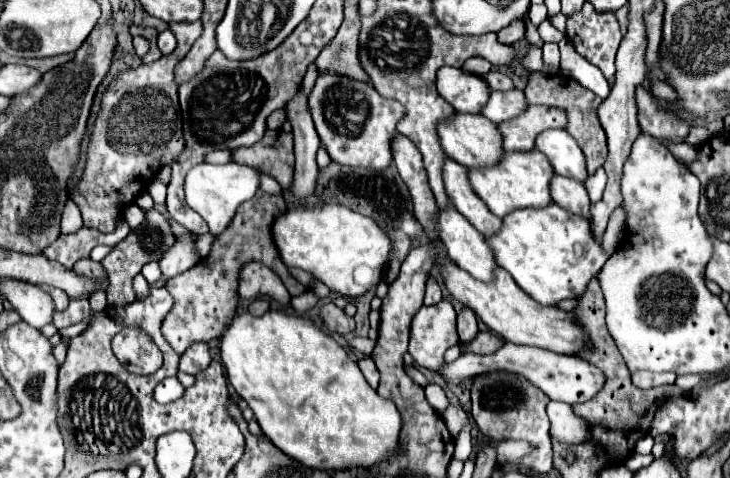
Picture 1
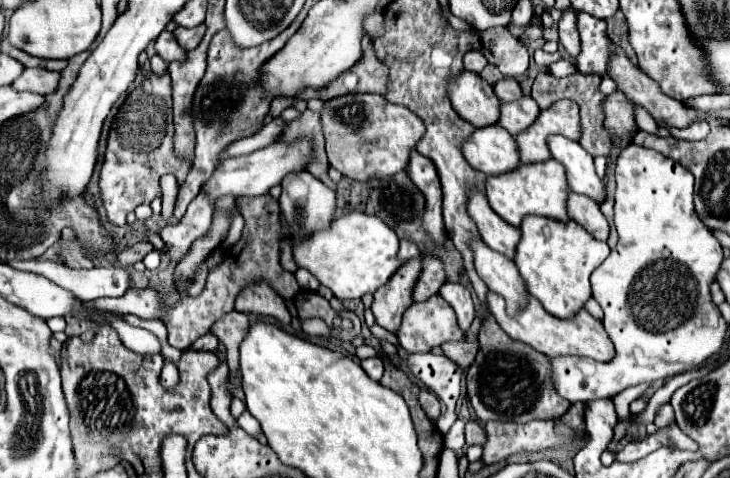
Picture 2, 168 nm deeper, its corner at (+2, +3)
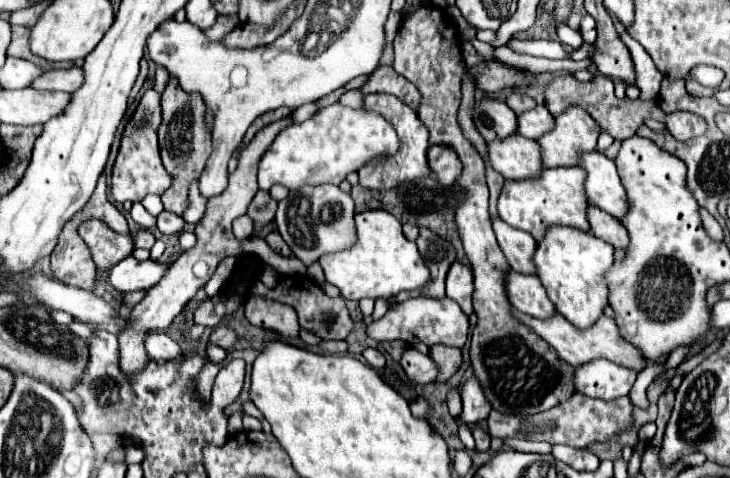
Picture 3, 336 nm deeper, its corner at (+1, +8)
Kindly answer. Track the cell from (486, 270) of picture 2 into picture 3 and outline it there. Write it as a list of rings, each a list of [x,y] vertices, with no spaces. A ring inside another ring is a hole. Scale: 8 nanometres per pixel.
[[[508,270],[506,290],[512,306],[522,314],[540,320],[546,320],[556,314],[556,306],[550,302],[538,276],[528,276],[528,274],[518,274]]]

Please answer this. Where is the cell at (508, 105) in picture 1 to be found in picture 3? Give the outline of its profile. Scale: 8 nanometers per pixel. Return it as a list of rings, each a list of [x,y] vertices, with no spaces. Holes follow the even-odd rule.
[[[536,106],[518,116],[518,134],[524,138],[538,140],[546,132],[554,130],[554,116],[546,110],[546,106]]]

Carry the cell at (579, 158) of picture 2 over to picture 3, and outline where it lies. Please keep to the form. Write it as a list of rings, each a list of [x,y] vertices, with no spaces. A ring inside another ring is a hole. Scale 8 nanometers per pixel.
[[[590,152],[582,154],[580,164],[588,172],[586,194],[590,198],[590,204],[622,220],[628,214],[628,198],[614,162],[600,152]]]

